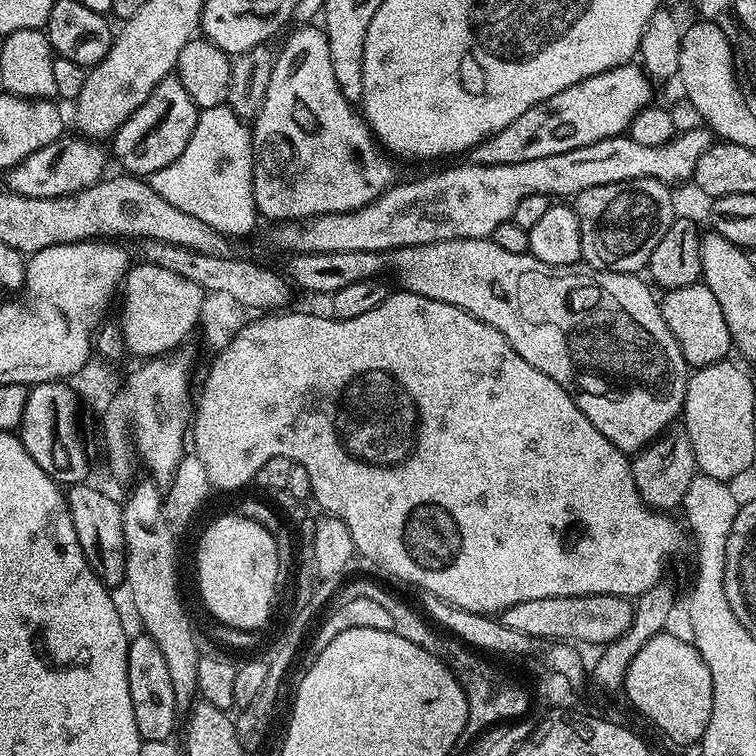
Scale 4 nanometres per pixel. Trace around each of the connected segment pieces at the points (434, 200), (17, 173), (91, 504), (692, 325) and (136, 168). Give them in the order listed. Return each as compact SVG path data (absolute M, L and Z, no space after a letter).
M707 127L688 128L662 146L642 146L627 134L611 136L590 146L578 146L562 154L534 158L530 162L514 162L486 166L465 162L457 168L432 172L421 180L393 183L377 200L356 212L316 214L303 222L284 222L269 234L268 240L283 254L317 252L330 254L338 250L393 252L396 248L422 246L443 240L491 237L494 226L506 222L514 214L514 206L530 194L549 198L574 198L590 186L606 186L610 182L626 182L634 178L654 178L669 186L691 181L698 158L714 143Z
M65 134L60 137L60 139L50 142L50 146L42 146L42 150L34 150L34 154L30 154L30 158L22 158L22 162L15 164L13 168L7 169L6 176L8 176L8 184L6 184L7 191L16 192L19 196L25 196L26 198L58 198L59 196L72 196L76 192L81 192L86 190L90 186L94 186L100 180L105 179L106 171L104 172L104 167L107 166L108 160L110 164L110 156L107 151L104 152L100 149L101 145L97 141L91 138L85 138L79 134Z
M92 482L69 484L66 488L66 499L70 510L70 522L74 522L74 534L78 534L78 546L82 546L82 554L86 554L86 562L94 570L94 574L109 589L124 583L126 570L126 554L124 553L124 531L122 530L121 501L111 500Z
M697 282L690 286L667 289L660 300L660 309L662 318L666 318L666 326L670 326L670 334L674 334L682 350L682 358L693 369L729 359L734 348L732 335L726 326L726 318L722 318L722 306L718 306L718 298L710 294L705 284Z
M174 74L168 76L154 86L150 98L146 98L146 102L142 102L142 106L138 106L138 110L134 110L134 114L130 114L130 118L126 118L124 125L111 137L110 152L115 163L117 160L125 173L151 178L186 150L186 142L190 142L190 134L194 134L197 115L198 109L190 94L186 94L186 86L182 86Z

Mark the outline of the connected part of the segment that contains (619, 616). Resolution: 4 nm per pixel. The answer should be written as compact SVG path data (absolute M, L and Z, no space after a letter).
M614 594L530 598L530 602L518 602L518 606L510 606L499 613L498 619L507 629L532 635L536 639L605 646L626 634L631 626L633 609L634 604L629 597Z

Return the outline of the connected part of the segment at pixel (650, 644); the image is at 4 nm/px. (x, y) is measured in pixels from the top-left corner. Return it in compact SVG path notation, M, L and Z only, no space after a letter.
M660 631L638 650L625 672L622 692L666 739L695 745L702 740L710 719L711 674L692 642L669 632Z

